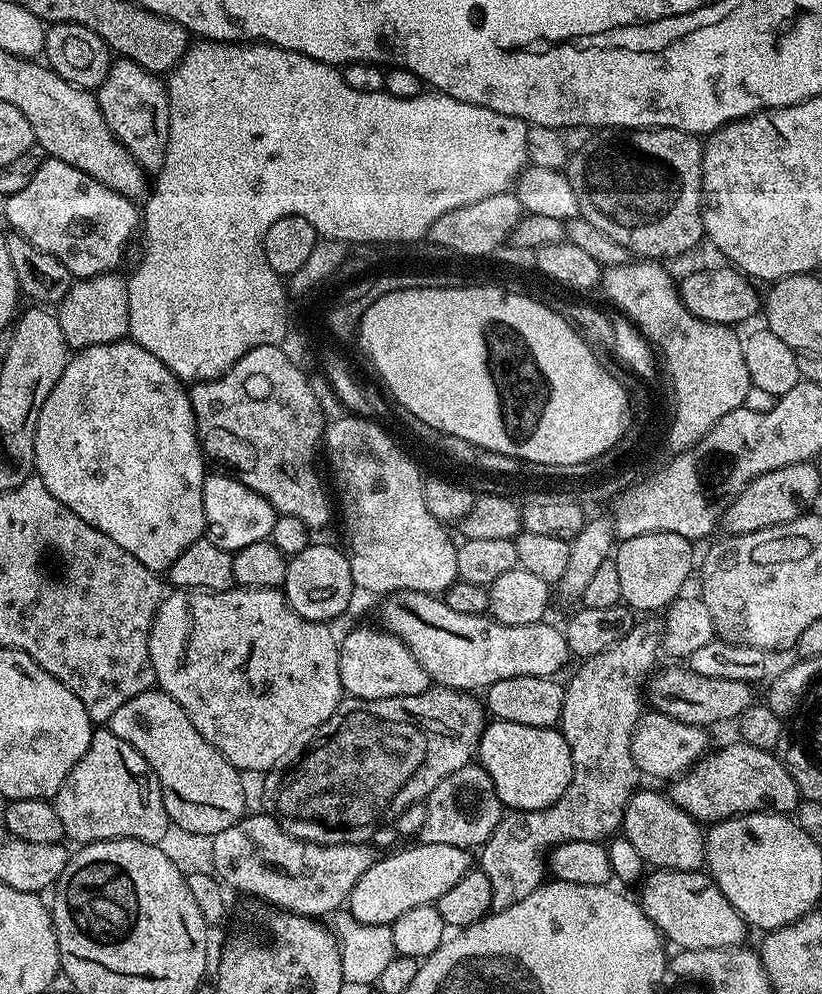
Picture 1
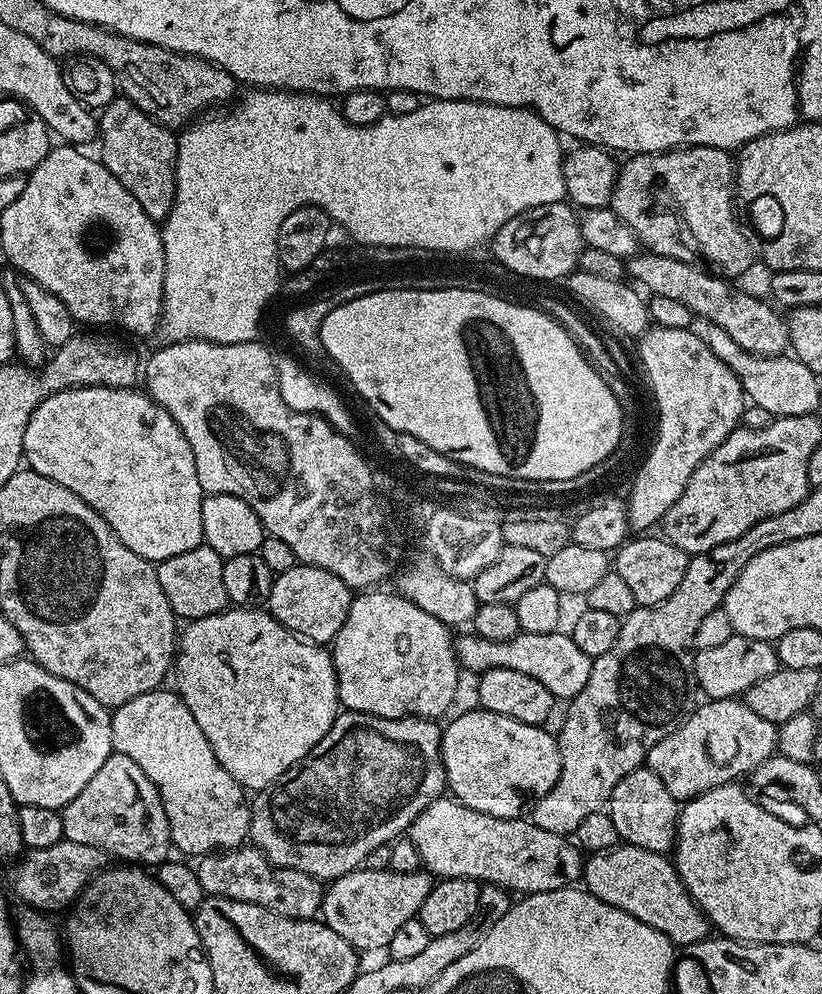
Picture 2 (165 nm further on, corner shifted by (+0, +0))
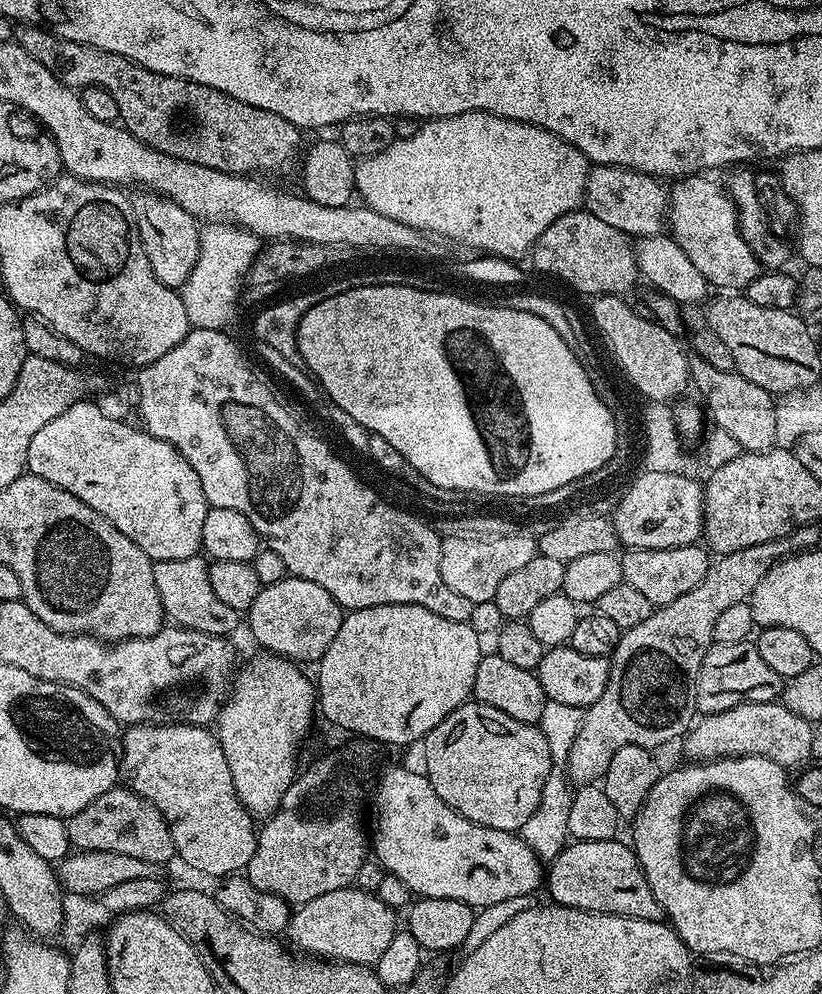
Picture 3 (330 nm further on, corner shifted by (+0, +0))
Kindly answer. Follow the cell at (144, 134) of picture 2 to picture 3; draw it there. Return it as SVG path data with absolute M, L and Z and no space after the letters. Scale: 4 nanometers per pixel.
M140 190L137 193L137 196L131 197L132 213L138 226L142 250L146 254L146 262L150 262L150 270L154 270L154 278L158 278L158 282L162 282L168 288L183 289L186 278L190 278L190 270L194 270L194 262L198 258L201 225L195 216L186 214L186 210L182 210L182 206L178 206L178 202L174 202L168 196L147 190Z

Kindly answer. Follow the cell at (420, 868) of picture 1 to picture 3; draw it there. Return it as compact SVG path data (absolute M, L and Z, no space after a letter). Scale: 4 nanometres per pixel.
M349 886L330 890L330 894L318 894L318 898L299 905L293 911L286 936L292 939L293 949L309 957L375 966L398 930L396 916L394 909L379 900L375 892Z

